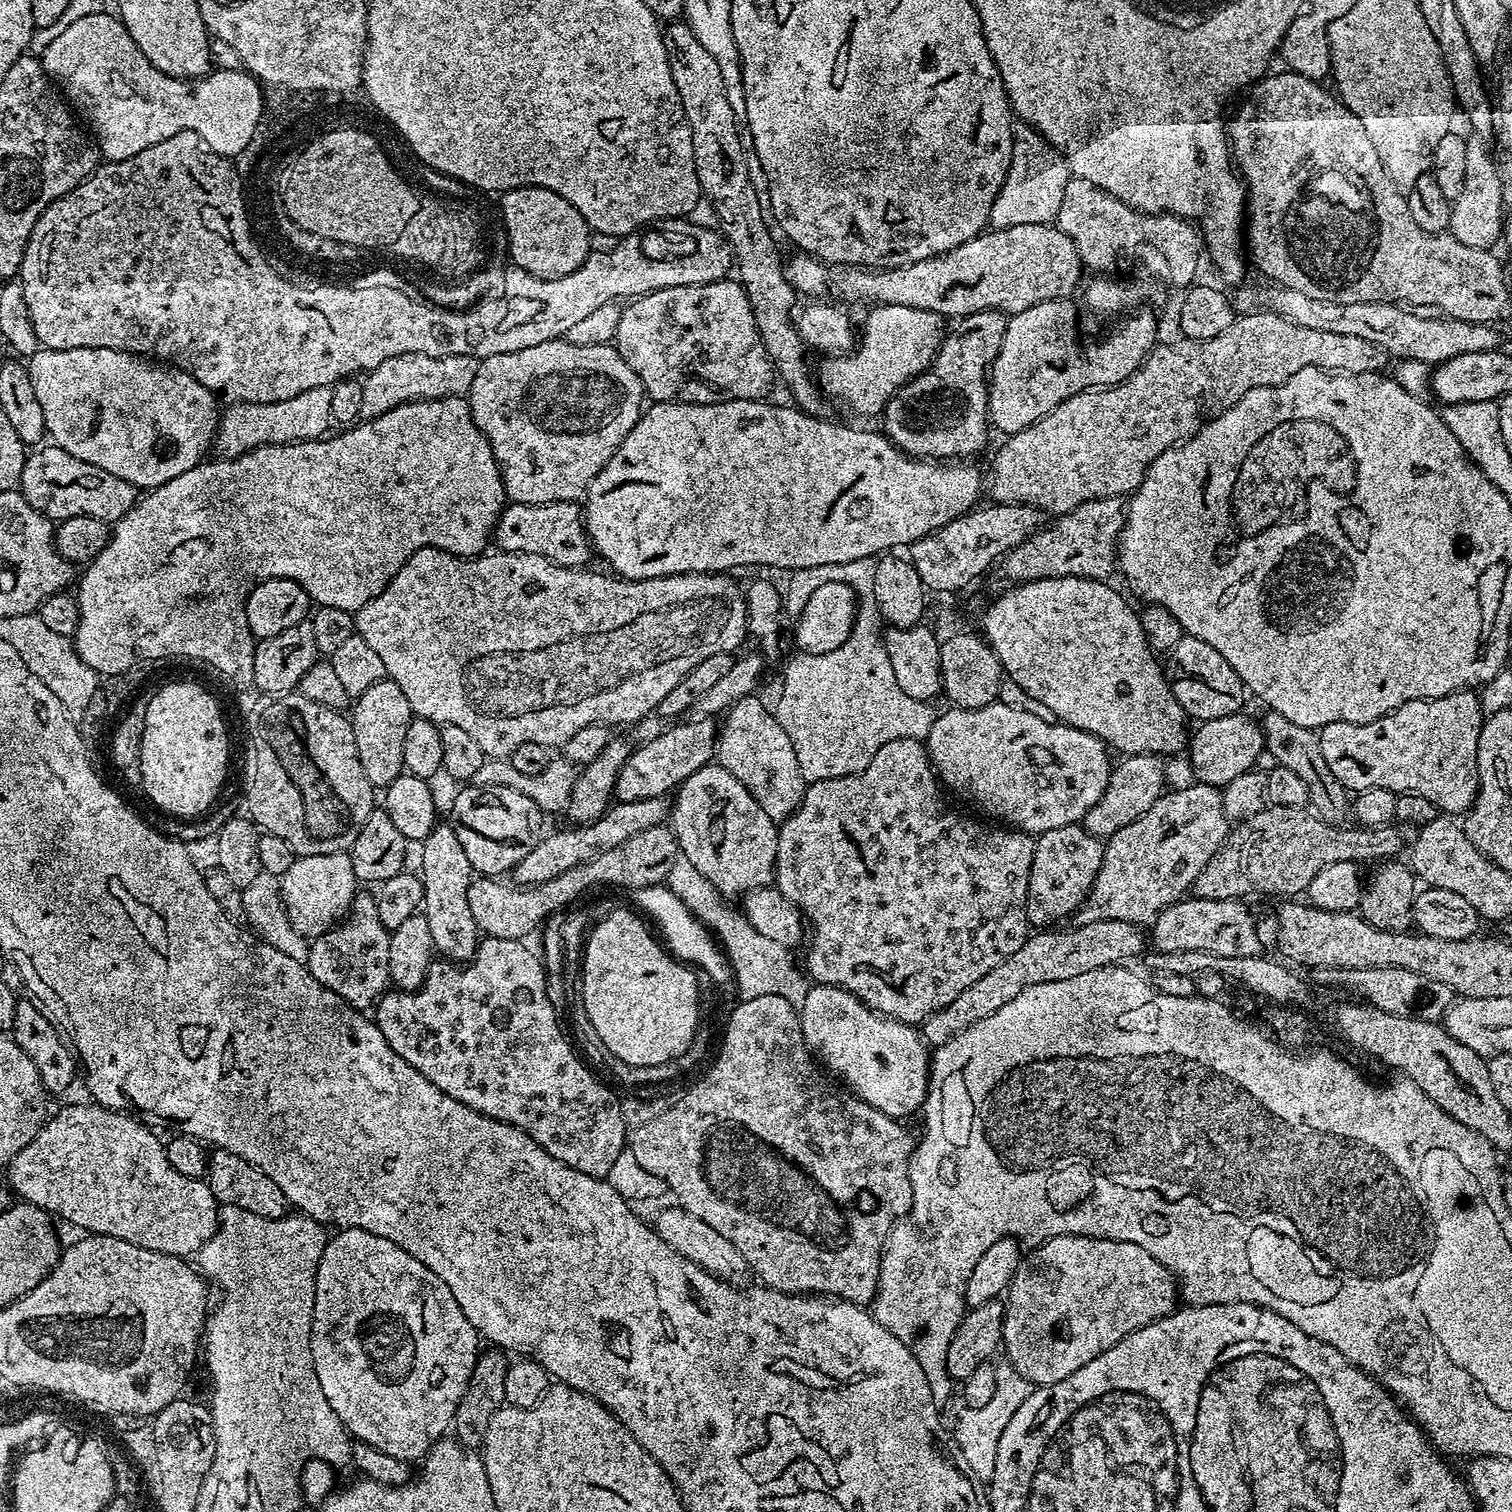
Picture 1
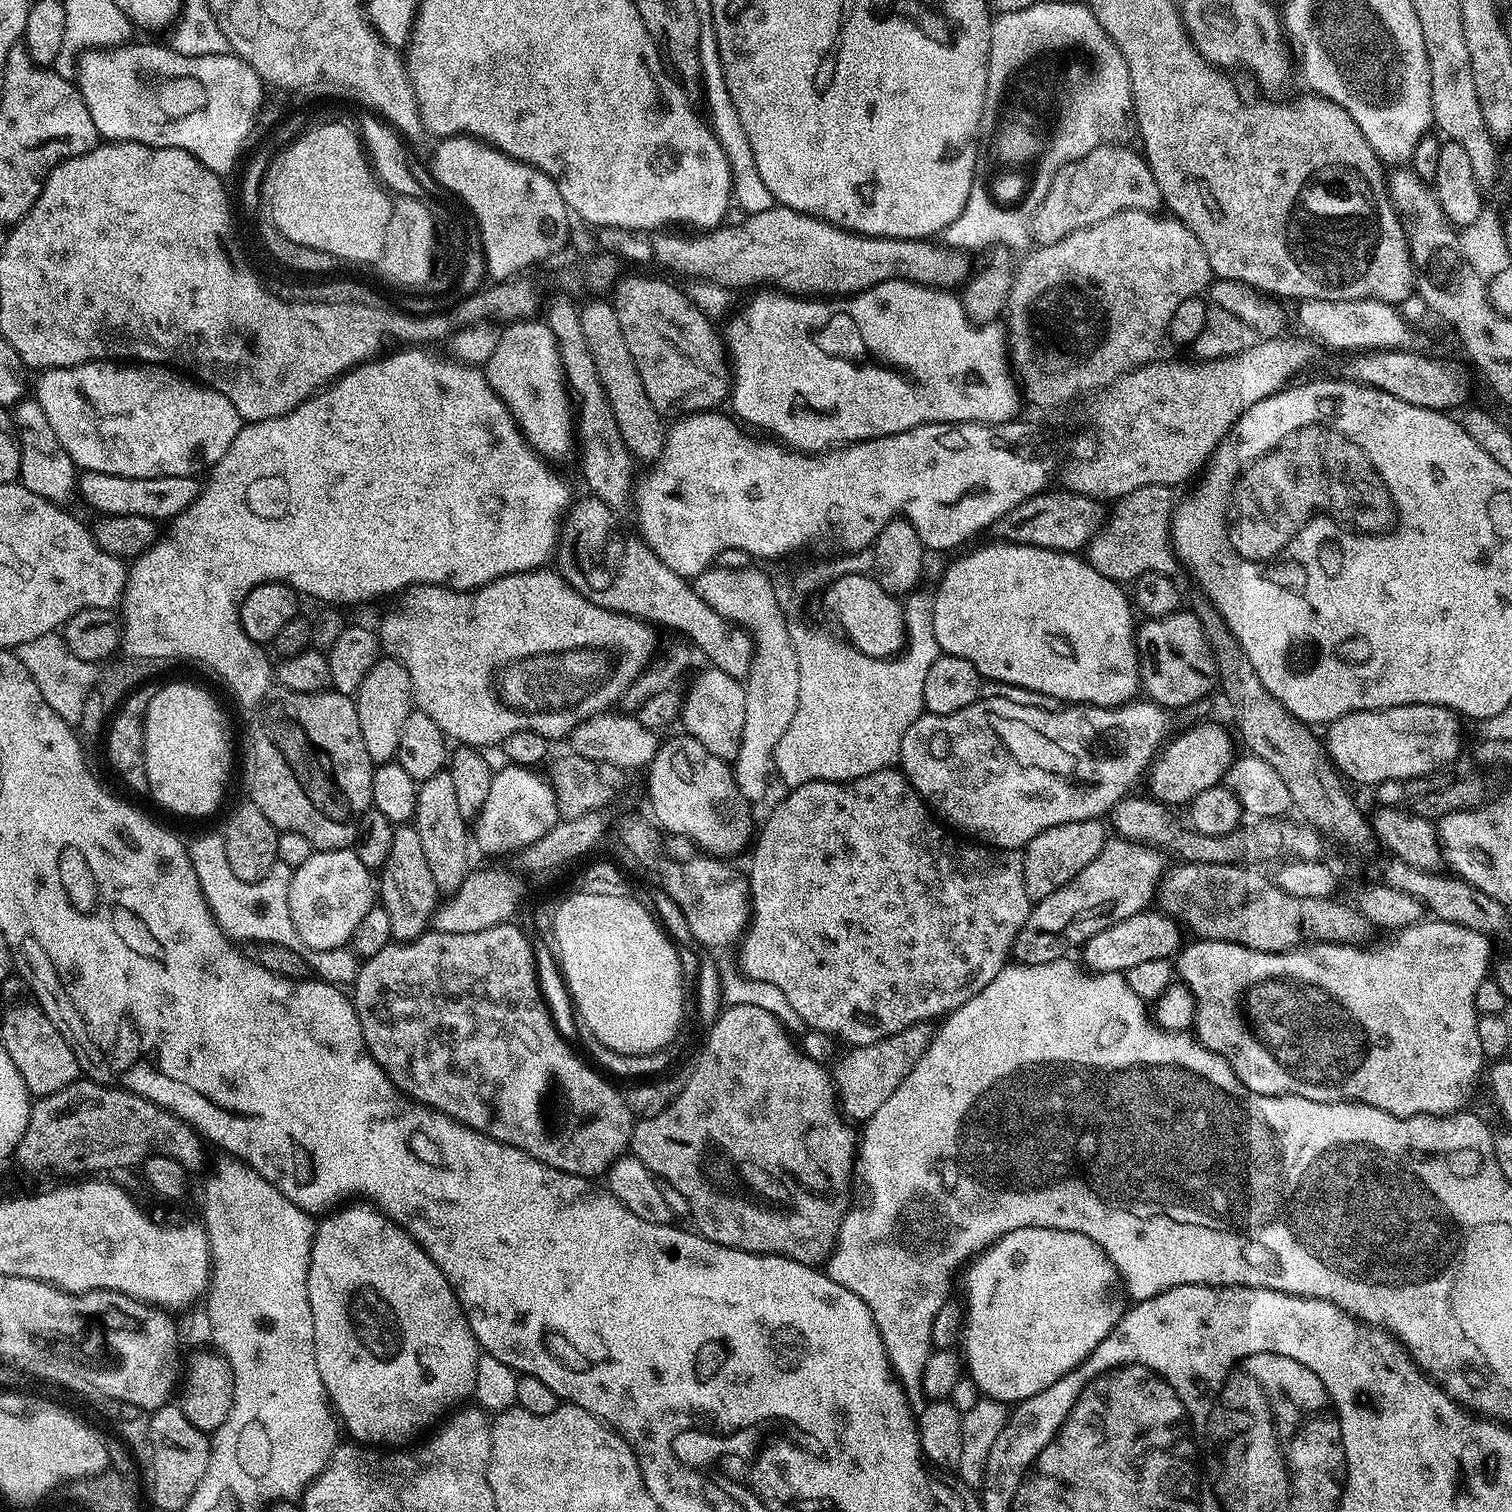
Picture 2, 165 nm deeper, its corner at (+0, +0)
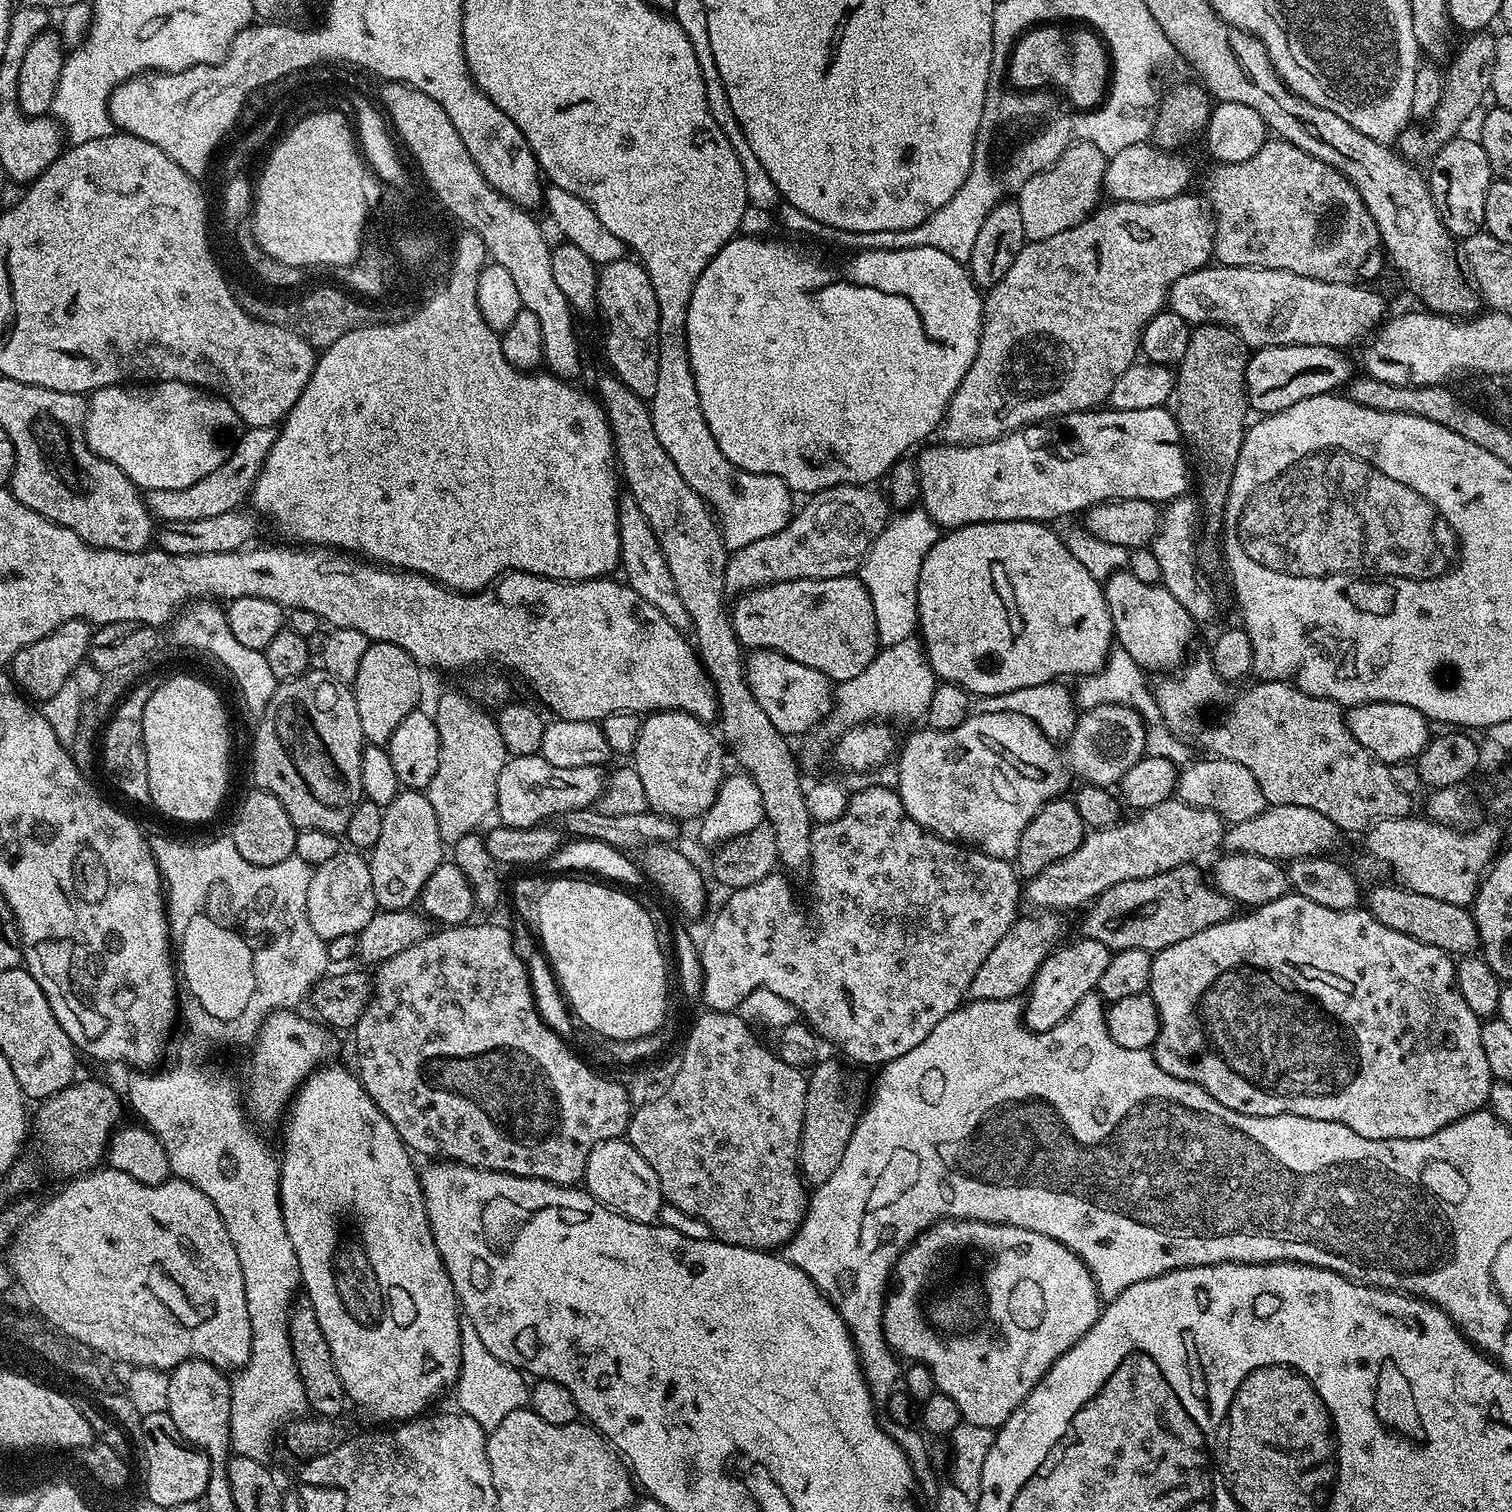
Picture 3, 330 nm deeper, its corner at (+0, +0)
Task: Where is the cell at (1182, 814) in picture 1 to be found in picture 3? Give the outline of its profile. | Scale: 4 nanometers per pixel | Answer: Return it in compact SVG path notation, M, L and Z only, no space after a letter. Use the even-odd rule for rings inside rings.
M1044 910L1039 914L1032 915L1036 916L1021 915L1013 924L1012 929L1000 939L998 946L994 946L994 950L990 950L990 954L986 954L986 962L982 962L982 966L978 966L978 974L974 974L974 982L970 982L968 987L967 999L969 1001L1014 1000L1021 994L1027 993L1037 970L1042 966L1044 959L1061 943L1060 935L1064 932L1064 920L1060 917L1063 915L1052 910Z

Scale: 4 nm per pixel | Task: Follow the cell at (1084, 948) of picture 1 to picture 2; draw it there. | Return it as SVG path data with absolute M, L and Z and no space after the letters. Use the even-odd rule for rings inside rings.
M931 1023L911 1024L906 1030L898 1030L898 1034L890 1034L873 1044L861 1044L853 1047L849 1056L835 1061L836 1069L830 1075L836 1085L839 1107L849 1121L867 1122L869 1118L886 1103L886 1098L902 1086L904 1079L914 1070L914 1066L926 1054L932 1045L934 1028Z

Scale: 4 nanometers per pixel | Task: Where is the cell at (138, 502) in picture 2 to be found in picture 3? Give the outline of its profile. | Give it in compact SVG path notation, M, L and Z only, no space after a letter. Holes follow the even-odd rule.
M245 427L239 433L232 453L218 466L218 470L210 470L206 478L194 482L194 486L186 486L186 490L154 490L148 492L146 503L148 511L160 522L198 522L198 518L218 518L218 514L237 511L240 504L249 499L254 482L270 454L270 446L274 446L277 429Z

